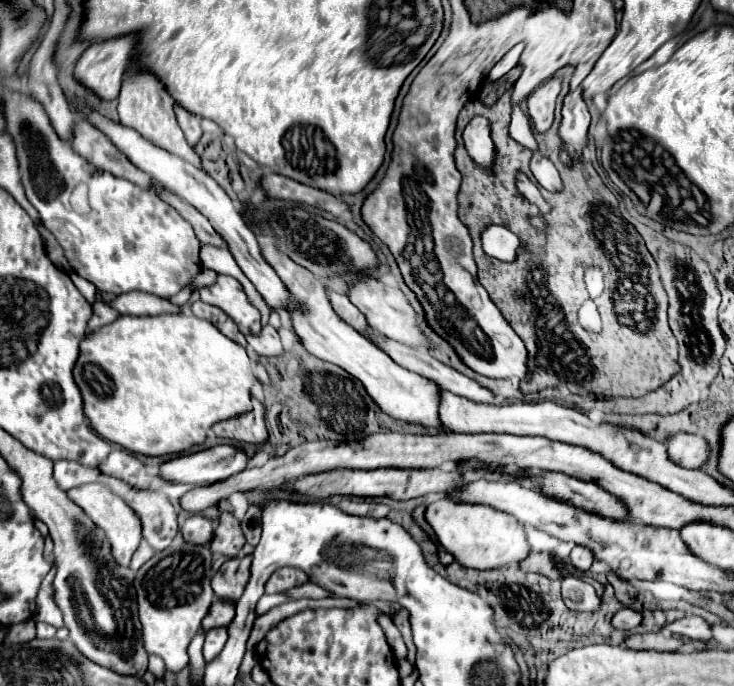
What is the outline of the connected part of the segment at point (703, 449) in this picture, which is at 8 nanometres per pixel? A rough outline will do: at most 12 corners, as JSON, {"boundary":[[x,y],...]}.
{"boundary":[[697,434],[667,438],[669,458],[683,468],[705,468],[707,442]]}

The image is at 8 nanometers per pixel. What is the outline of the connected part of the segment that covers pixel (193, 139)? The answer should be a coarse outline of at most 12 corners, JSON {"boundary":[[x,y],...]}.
{"boundary":[[175,106],[177,122],[191,146],[201,138],[201,116]]}

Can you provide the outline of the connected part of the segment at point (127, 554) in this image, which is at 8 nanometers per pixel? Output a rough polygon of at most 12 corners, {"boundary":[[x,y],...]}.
{"boundary":[[99,482],[67,492],[105,532],[119,566],[129,566],[141,522]]}

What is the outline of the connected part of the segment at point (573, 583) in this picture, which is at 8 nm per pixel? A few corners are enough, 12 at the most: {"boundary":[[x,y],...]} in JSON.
{"boundary":[[563,574],[563,602],[571,610],[597,612],[595,588]]}

